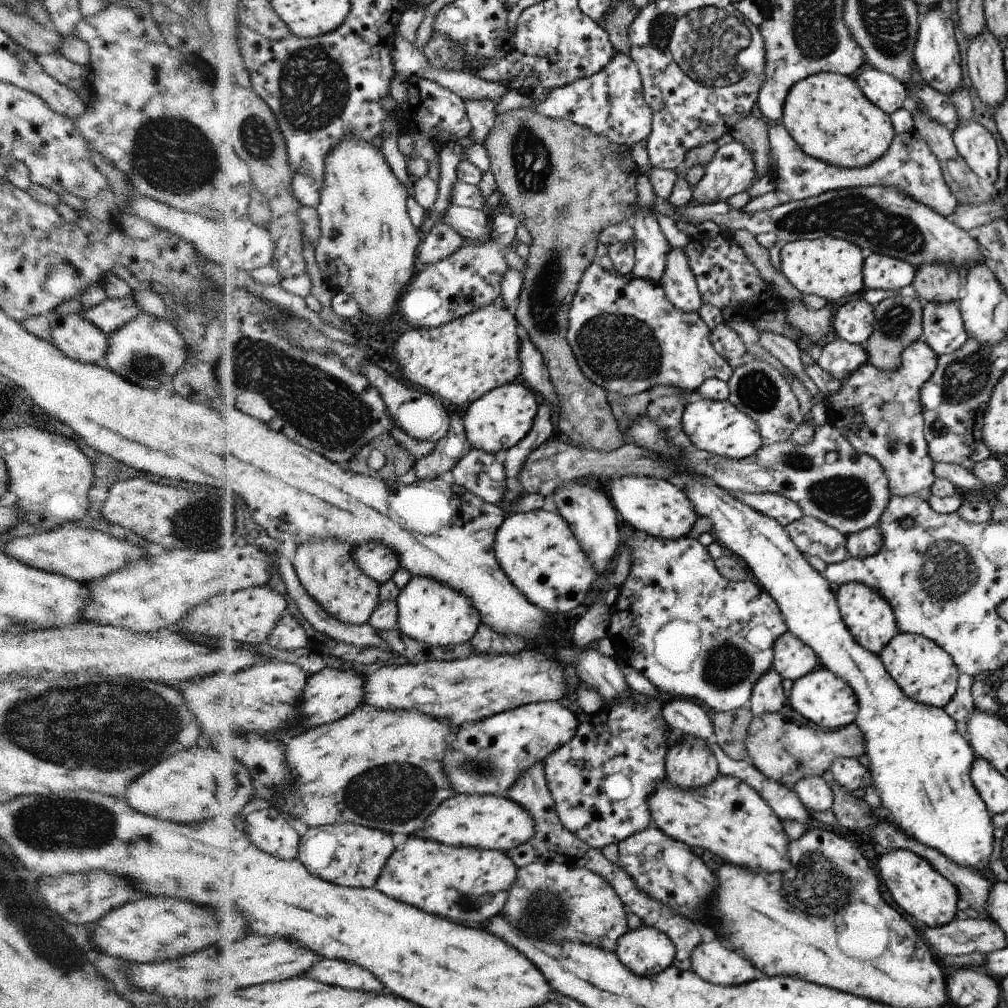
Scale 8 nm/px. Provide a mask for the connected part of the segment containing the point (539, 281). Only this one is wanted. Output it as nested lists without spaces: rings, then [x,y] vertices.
[[[529,108],[511,109],[497,116],[494,128],[483,144],[486,147],[491,171],[497,182],[506,208],[519,218],[532,237],[528,258],[525,259],[523,285],[518,297],[515,317],[521,322],[524,336],[542,355],[559,400],[559,435],[570,438],[580,447],[600,452],[612,452],[626,443],[613,409],[609,395],[594,384],[581,370],[577,357],[568,341],[569,310],[576,296],[577,286],[592,265],[598,246],[598,234],[608,226],[631,222],[633,207],[637,202],[636,164],[630,150],[615,143],[606,135],[596,134],[589,128],[568,119],[545,117]]]

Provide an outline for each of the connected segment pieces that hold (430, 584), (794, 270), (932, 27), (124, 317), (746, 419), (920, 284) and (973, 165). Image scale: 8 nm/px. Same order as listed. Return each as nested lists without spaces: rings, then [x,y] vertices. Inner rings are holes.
[[[414,576],[408,586],[401,590],[397,601],[400,607],[398,627],[413,639],[427,642],[429,645],[465,645],[480,626],[480,614],[466,594],[428,576]]]
[[[836,237],[800,239],[781,248],[780,272],[801,294],[816,294],[828,302],[858,294],[865,286],[864,264],[866,253],[856,243]]]
[[[940,6],[936,9],[925,10],[917,48],[914,49],[914,62],[918,65],[922,82],[948,96],[961,88],[962,68],[960,68],[958,45],[956,44],[955,28]]]
[[[133,294],[121,299],[106,299],[98,306],[80,314],[95,324],[108,336],[126,326],[142,313],[141,306],[135,301]]]
[[[700,398],[693,402],[685,410],[683,429],[689,436],[693,448],[731,459],[752,457],[766,442],[758,422],[750,418],[745,411],[738,410],[729,400],[713,401]]]
[[[938,263],[922,265],[918,280],[912,284],[923,301],[934,303],[957,302],[960,300],[964,279],[951,265]]]
[[[974,120],[965,125],[958,124],[956,130],[953,130],[953,141],[957,145],[958,154],[985,186],[996,182],[1000,166],[998,144],[985,126]]]

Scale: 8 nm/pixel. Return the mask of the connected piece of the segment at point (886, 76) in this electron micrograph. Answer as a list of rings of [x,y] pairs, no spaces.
[[[877,68],[862,71],[857,81],[861,83],[866,98],[881,107],[886,114],[896,113],[907,100],[906,84],[886,71]]]

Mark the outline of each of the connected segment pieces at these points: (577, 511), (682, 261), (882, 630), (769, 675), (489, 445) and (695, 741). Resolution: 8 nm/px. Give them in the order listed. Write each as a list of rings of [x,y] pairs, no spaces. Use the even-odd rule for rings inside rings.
[[[570,481],[560,485],[553,492],[553,499],[556,503],[558,512],[562,518],[566,519],[569,526],[574,530],[575,537],[582,544],[582,548],[586,550],[586,554],[590,558],[590,562],[595,566],[595,569],[604,576],[604,572],[610,568],[610,560],[616,555],[618,546],[618,510],[614,506],[611,498],[608,498],[604,492],[594,490],[580,481]]]
[[[671,247],[668,251],[660,283],[665,287],[670,302],[687,313],[698,313],[703,300],[684,248]]]
[[[866,583],[841,584],[836,592],[837,603],[853,637],[869,651],[880,656],[881,650],[900,632],[897,617],[890,602]]]
[[[768,669],[753,686],[748,706],[754,715],[777,713],[786,704],[786,694],[782,689],[783,678],[776,670]]]
[[[516,382],[490,390],[484,397],[477,398],[465,411],[463,420],[471,448],[491,455],[498,450],[507,451],[517,445],[533,428],[536,412],[540,412],[536,396],[526,386]]]
[[[679,735],[679,741],[669,745],[668,756],[665,758],[666,780],[682,787],[683,789],[696,788],[709,785],[720,776],[720,766],[718,758],[706,746],[706,740],[698,738],[696,735]]]

